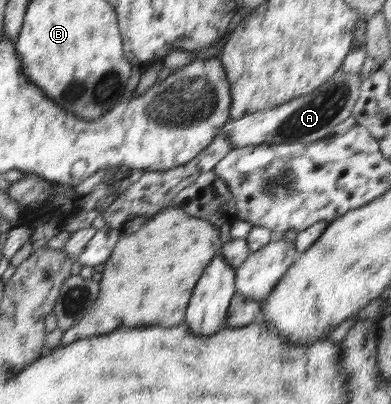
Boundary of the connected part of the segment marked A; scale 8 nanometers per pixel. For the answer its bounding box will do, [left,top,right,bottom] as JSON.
[221,68,360,148]

